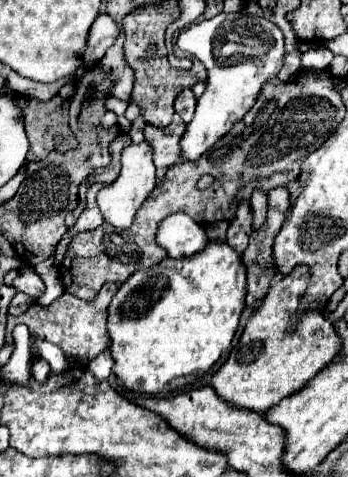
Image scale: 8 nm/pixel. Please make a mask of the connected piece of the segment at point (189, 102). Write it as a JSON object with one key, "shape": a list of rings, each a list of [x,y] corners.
{"shape":[[[185,89],[179,93],[179,97],[175,99],[175,111],[181,115],[181,119],[185,123],[189,123],[195,115],[195,107],[197,107],[197,99],[193,95],[191,89]]]}

